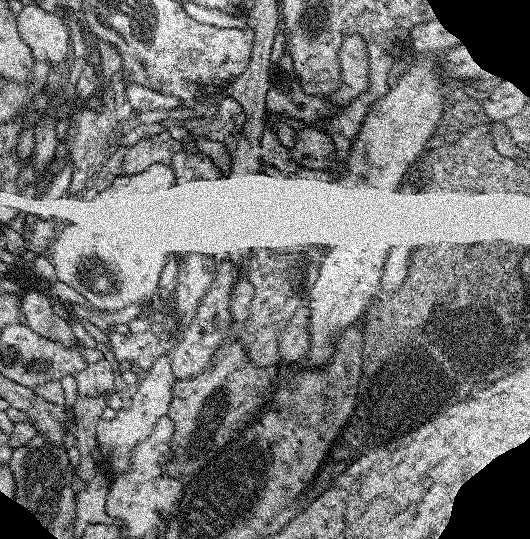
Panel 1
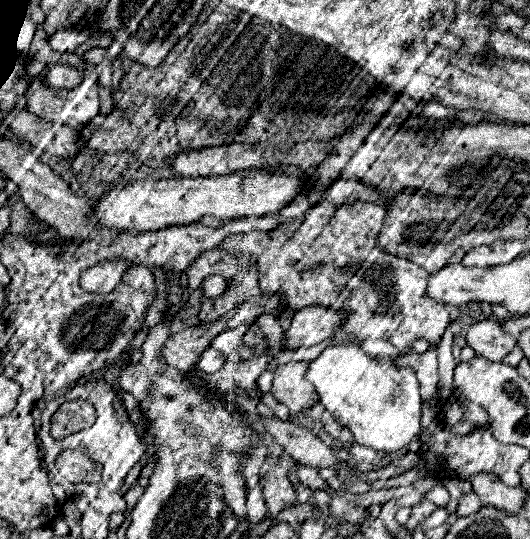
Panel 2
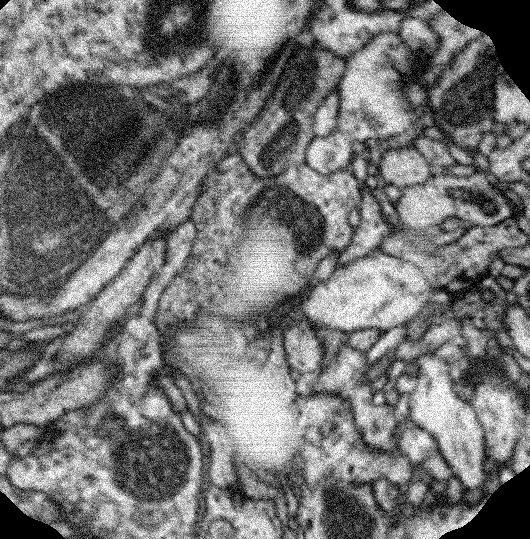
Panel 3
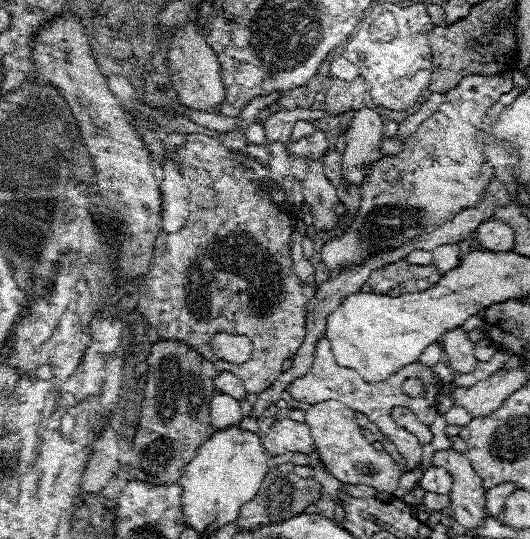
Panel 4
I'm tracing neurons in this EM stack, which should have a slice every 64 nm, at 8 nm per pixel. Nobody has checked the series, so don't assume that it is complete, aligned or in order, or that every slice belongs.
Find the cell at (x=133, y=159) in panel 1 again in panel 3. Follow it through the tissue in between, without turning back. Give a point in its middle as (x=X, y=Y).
(x=302, y=349)

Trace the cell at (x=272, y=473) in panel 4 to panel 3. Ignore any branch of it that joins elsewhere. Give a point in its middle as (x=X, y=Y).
(x=462, y=100)

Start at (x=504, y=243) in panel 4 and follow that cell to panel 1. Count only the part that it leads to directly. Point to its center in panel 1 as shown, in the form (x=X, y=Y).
(x=44, y=33)

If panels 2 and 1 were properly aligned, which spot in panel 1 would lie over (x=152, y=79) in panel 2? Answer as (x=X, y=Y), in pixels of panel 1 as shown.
(x=507, y=246)

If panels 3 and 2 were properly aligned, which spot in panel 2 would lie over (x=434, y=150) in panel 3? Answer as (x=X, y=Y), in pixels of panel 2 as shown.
(x=529, y=341)

